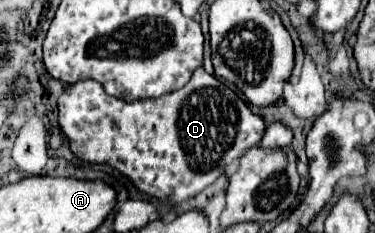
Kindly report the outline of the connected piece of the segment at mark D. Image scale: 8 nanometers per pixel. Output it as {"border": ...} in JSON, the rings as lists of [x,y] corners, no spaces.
{"border":[[[197,68],[191,80],[165,96],[145,98],[137,102],[125,102],[121,98],[113,98],[101,90],[95,80],[81,80],[71,84],[59,98],[59,126],[69,140],[69,146],[77,158],[83,162],[107,162],[117,168],[121,174],[133,180],[133,184],[161,202],[179,204],[203,188],[207,188],[215,180],[215,170],[223,172],[225,164],[239,160],[251,146],[259,144],[267,122],[261,114],[251,112],[251,108],[241,100],[237,92],[225,88],[221,80],[213,74],[205,72],[205,68]]]}

